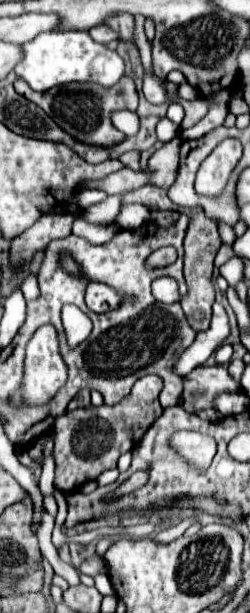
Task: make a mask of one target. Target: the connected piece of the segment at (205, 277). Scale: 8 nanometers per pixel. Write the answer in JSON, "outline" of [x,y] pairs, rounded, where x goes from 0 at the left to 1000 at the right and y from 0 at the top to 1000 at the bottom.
{"outline":[[[792,343],[760,356],[760,369],[752,369],[752,378],[744,378],[744,388],[736,388],[736,411],[744,411],[736,414],[736,454],[744,454],[744,463],[752,463],[752,480],[736,486],[720,486],[744,522],[760,525],[760,532],[776,532],[784,542],[808,542],[840,532],[848,496],[856,496],[848,440],[856,440],[856,418],[864,418],[880,401],[888,401],[888,395],[880,395],[864,362],[848,362],[840,356],[816,352],[808,343]]]}

